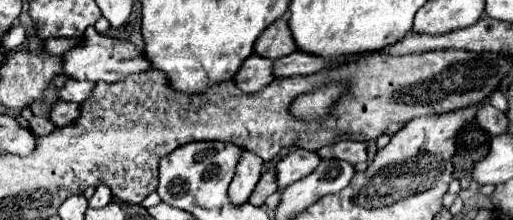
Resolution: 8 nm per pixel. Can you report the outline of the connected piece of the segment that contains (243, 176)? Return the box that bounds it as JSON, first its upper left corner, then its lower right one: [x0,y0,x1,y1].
[229,152,263,204]

